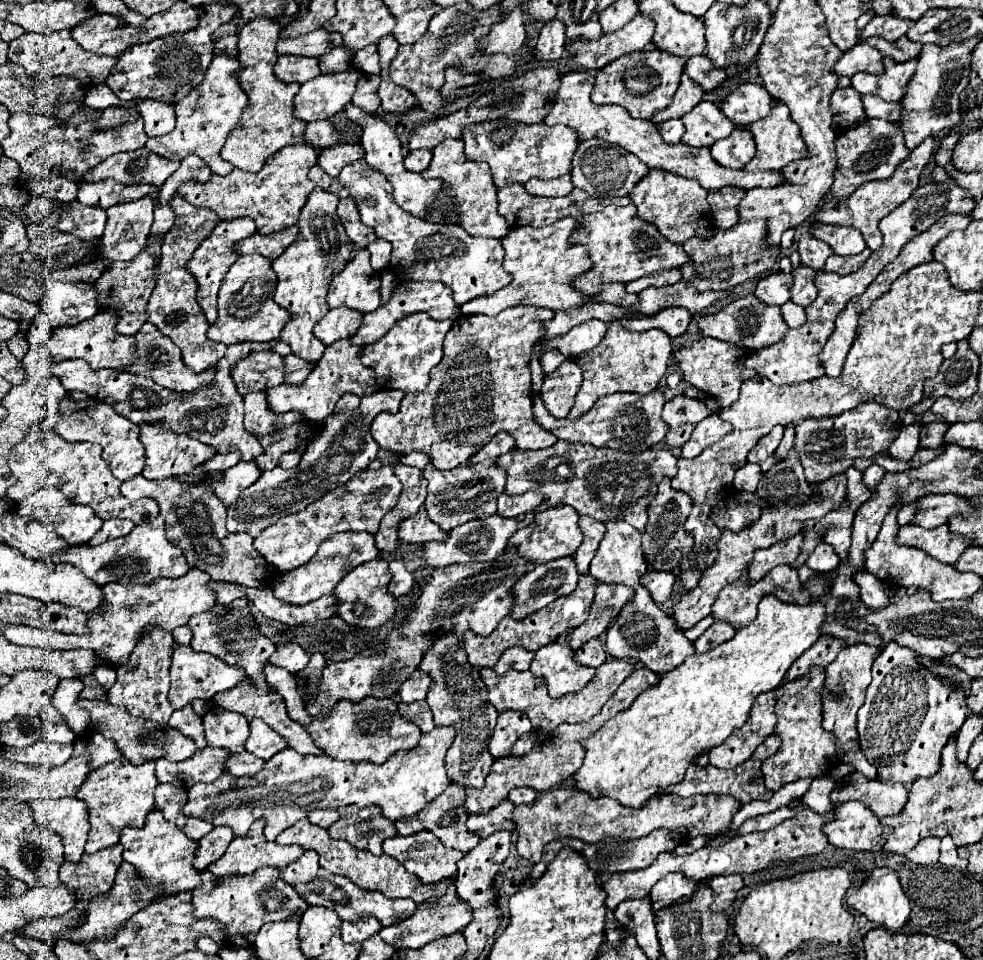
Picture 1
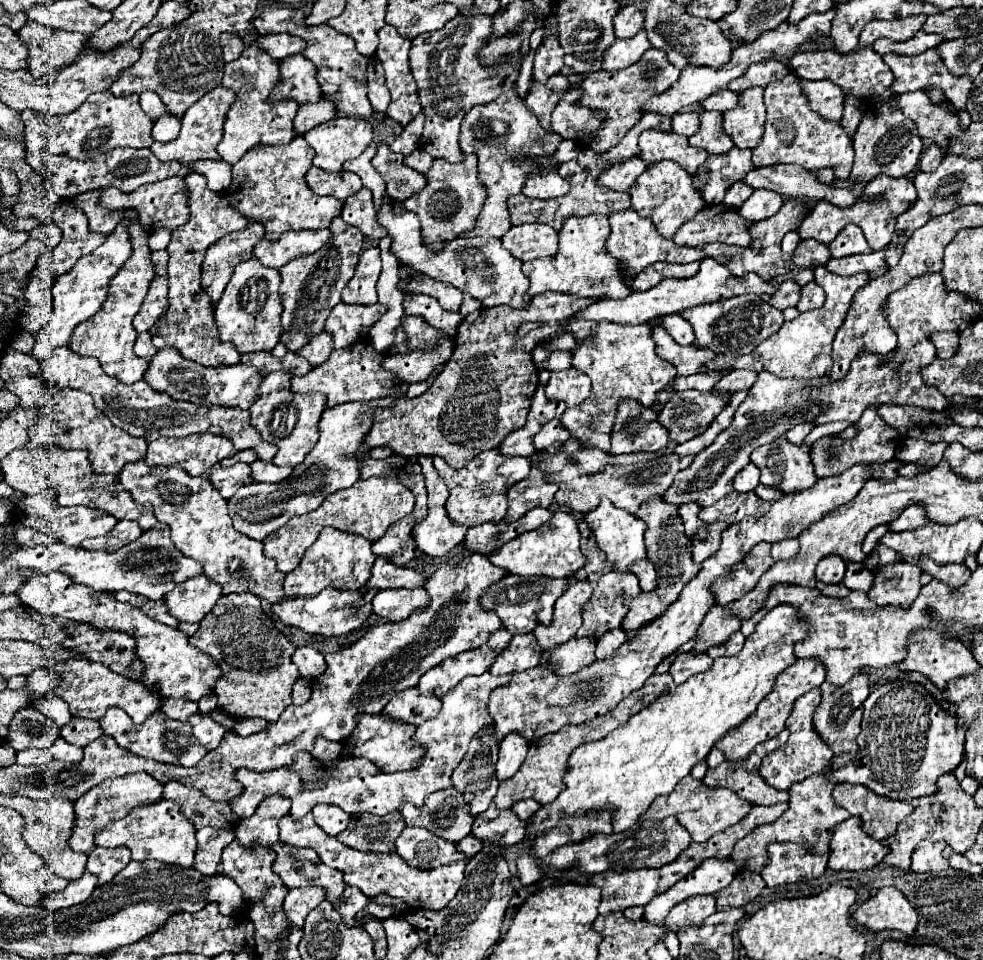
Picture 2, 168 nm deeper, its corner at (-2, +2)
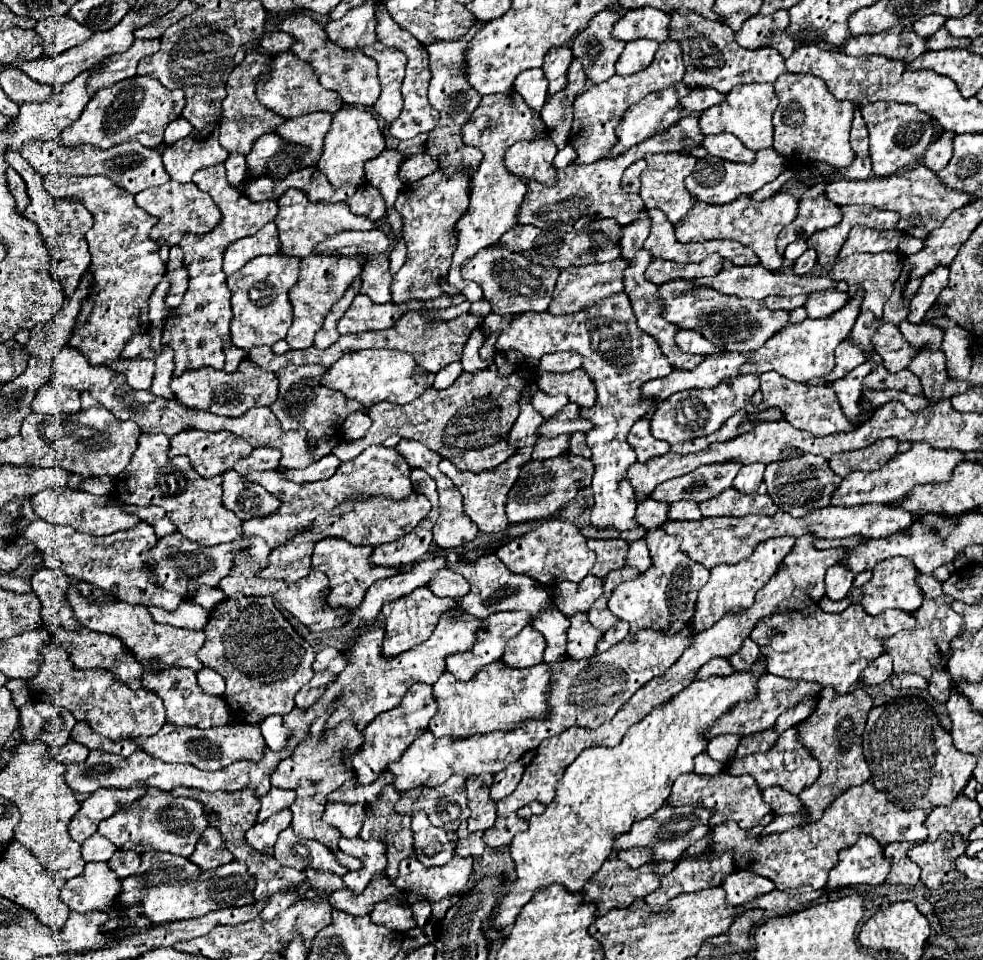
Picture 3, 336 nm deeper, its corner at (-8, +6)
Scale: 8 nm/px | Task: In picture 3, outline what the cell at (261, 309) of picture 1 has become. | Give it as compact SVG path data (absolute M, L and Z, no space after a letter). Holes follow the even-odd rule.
M261 255L249 261L243 269L227 277L227 285L233 293L231 309L231 341L233 345L249 351L261 345L273 345L287 335L287 329L293 321L293 309L289 303L289 289L297 283L299 277L299 257L287 255Z

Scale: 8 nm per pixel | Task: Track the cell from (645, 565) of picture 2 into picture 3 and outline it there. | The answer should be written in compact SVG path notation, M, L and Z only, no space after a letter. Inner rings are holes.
M637 539L637 541L629 543L629 553L625 557L625 565L637 567L641 573L645 573L651 567L651 557L649 557L645 539Z

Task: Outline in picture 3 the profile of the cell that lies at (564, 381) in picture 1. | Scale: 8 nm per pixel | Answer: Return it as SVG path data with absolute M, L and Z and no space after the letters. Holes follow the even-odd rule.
M583 369L571 373L537 373L537 385L547 395L567 395L569 401L579 407L591 407L595 403L595 385L589 381Z

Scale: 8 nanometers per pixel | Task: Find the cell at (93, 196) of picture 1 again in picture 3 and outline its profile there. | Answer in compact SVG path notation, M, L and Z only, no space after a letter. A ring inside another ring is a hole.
M167 181L161 187L153 187L153 189L145 189L145 191L137 193L135 203L159 219L157 231L151 231L151 237L153 237L153 241L157 241L159 247L163 247L163 245L175 247L187 233L193 233L193 235L211 233L221 221L221 211L217 209L217 205L209 197L209 193L203 193L195 183Z

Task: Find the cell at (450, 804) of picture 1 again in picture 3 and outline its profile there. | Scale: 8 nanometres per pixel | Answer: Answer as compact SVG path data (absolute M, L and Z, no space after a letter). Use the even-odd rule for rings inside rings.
M453 775L439 787L417 787L401 795L401 799L395 803L395 811L403 815L413 815L415 811L425 811L435 827L441 827L445 831L457 831L457 827L469 819L469 805L467 805L467 793L465 793L465 781L467 777Z

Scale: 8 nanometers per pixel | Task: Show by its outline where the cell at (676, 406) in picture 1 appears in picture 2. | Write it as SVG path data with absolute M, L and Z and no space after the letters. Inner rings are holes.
M673 391L659 413L659 421L669 431L671 441L685 443L709 427L723 411L723 403L723 397L711 391Z

